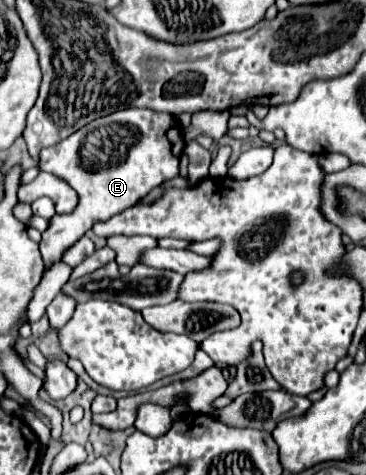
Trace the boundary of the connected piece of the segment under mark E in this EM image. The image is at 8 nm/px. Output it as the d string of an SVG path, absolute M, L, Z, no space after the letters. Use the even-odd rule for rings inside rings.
M127 108L121 112L113 112L105 118L97 118L91 124L87 124L85 128L81 128L79 132L61 140L59 144L41 150L39 168L69 182L71 188L77 190L77 194L79 194L77 208L71 214L53 216L49 220L49 228L43 232L39 246L41 246L41 256L45 262L45 268L59 262L65 248L71 248L81 236L85 236L85 232L91 230L91 226L97 220L107 220L107 218L135 206L155 186L179 176L179 156L181 156L183 148L185 148L185 142L181 136L181 128L171 114L153 112L149 108Z

